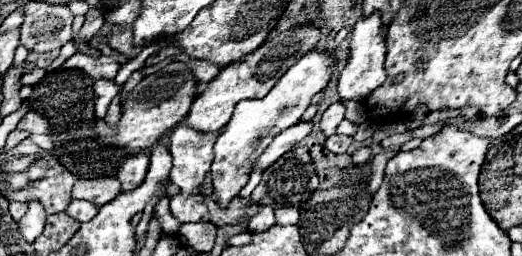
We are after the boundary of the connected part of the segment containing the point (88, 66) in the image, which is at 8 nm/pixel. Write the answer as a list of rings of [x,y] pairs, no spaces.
[[[76,53],[72,55],[68,61],[65,61],[62,65],[63,69],[82,69],[88,77],[92,79],[114,79],[120,65],[114,57],[106,57],[106,55],[100,55],[98,59],[96,57],[90,57],[90,55],[84,55],[84,53]]]

